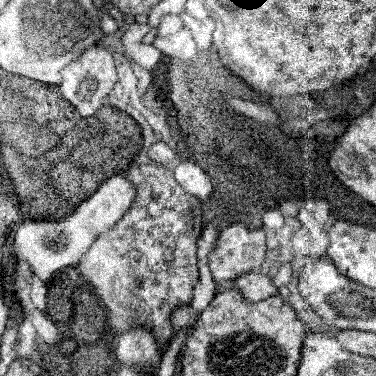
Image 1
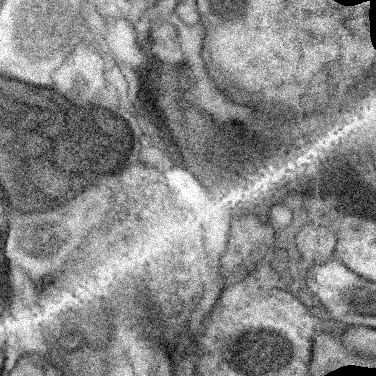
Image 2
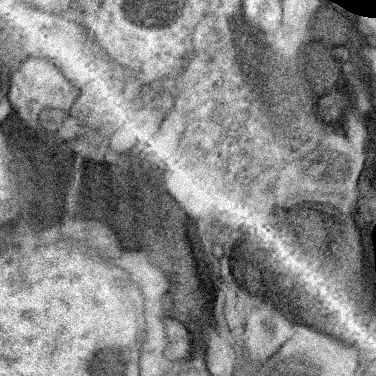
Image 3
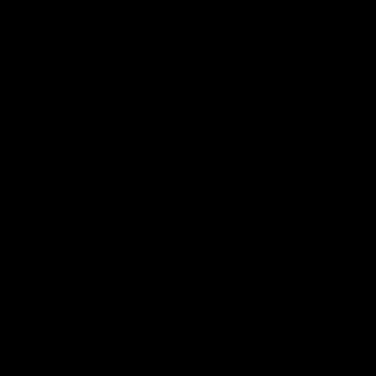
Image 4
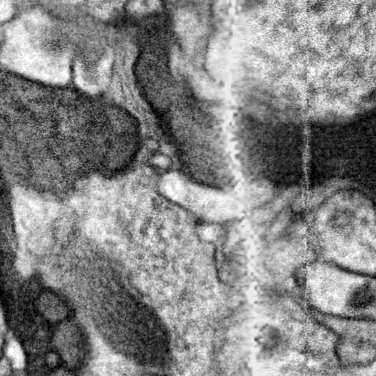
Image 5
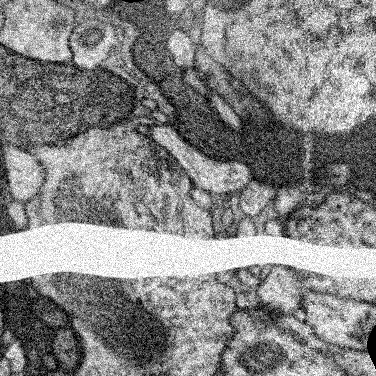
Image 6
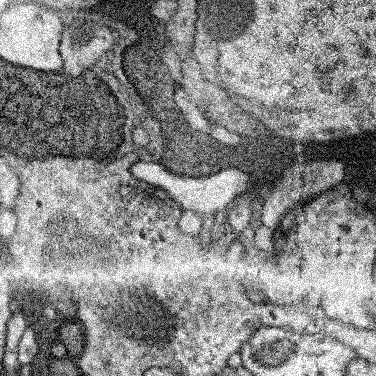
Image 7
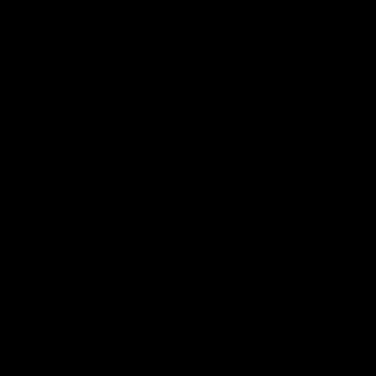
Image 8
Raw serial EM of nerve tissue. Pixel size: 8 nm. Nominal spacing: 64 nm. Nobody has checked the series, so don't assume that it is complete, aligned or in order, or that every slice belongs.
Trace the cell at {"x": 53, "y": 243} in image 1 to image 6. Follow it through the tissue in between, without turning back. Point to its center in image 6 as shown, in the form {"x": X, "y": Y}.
{"x": 26, "y": 175}

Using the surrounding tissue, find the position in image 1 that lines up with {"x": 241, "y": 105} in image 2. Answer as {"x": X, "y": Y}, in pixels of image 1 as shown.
{"x": 250, "y": 101}

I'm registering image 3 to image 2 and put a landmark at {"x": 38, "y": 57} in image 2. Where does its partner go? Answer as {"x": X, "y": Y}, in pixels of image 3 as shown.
{"x": 305, "y": 353}

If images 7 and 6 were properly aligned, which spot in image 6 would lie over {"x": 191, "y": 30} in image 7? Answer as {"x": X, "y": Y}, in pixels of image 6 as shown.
{"x": 200, "y": 13}

